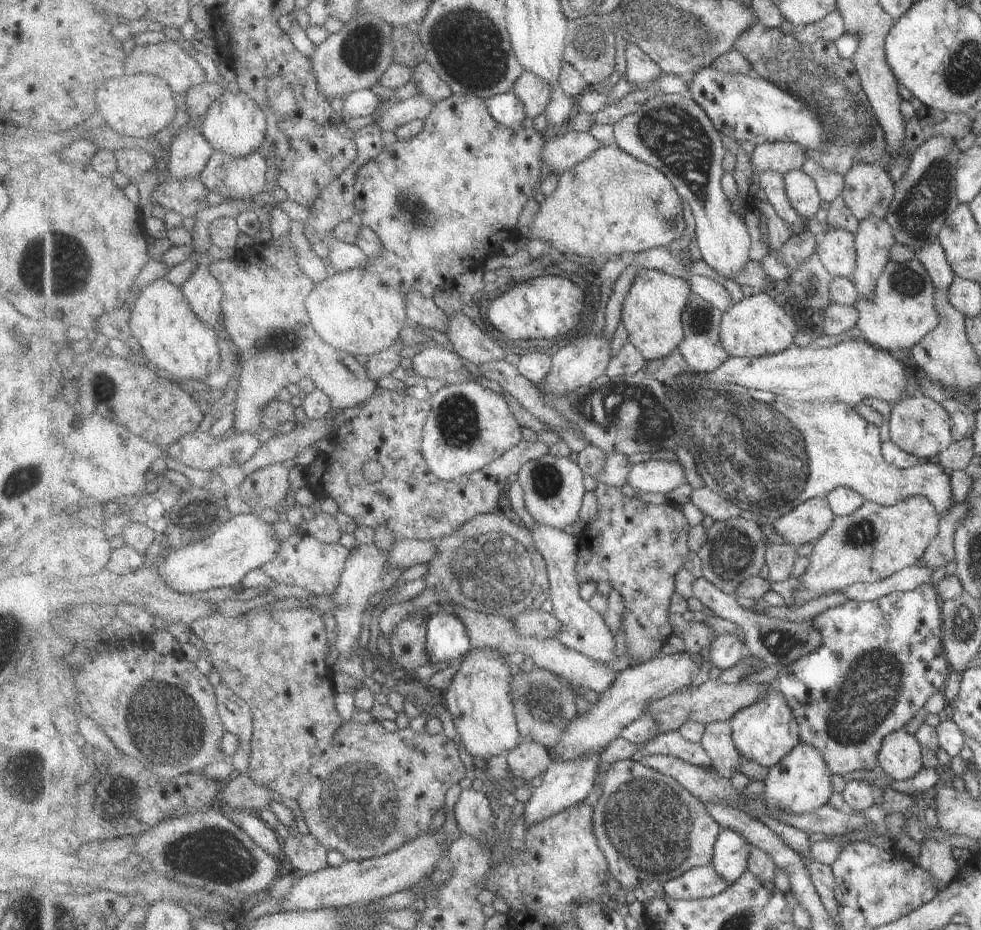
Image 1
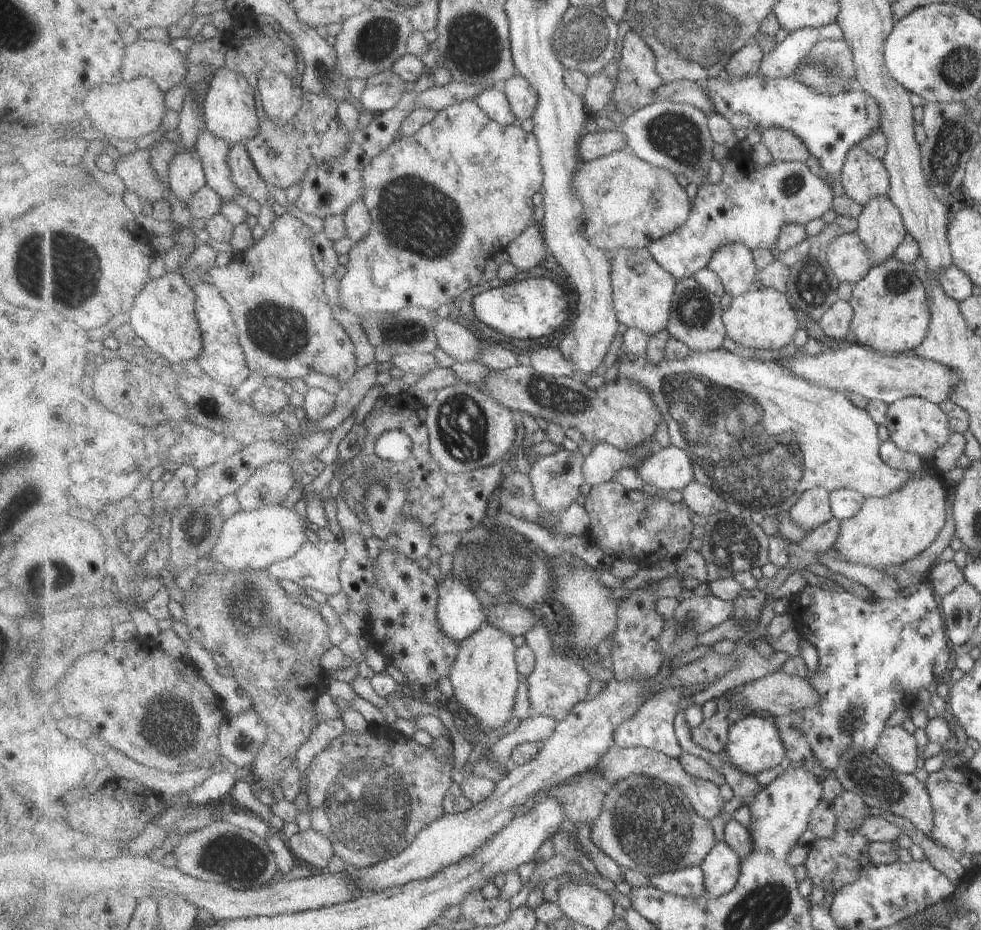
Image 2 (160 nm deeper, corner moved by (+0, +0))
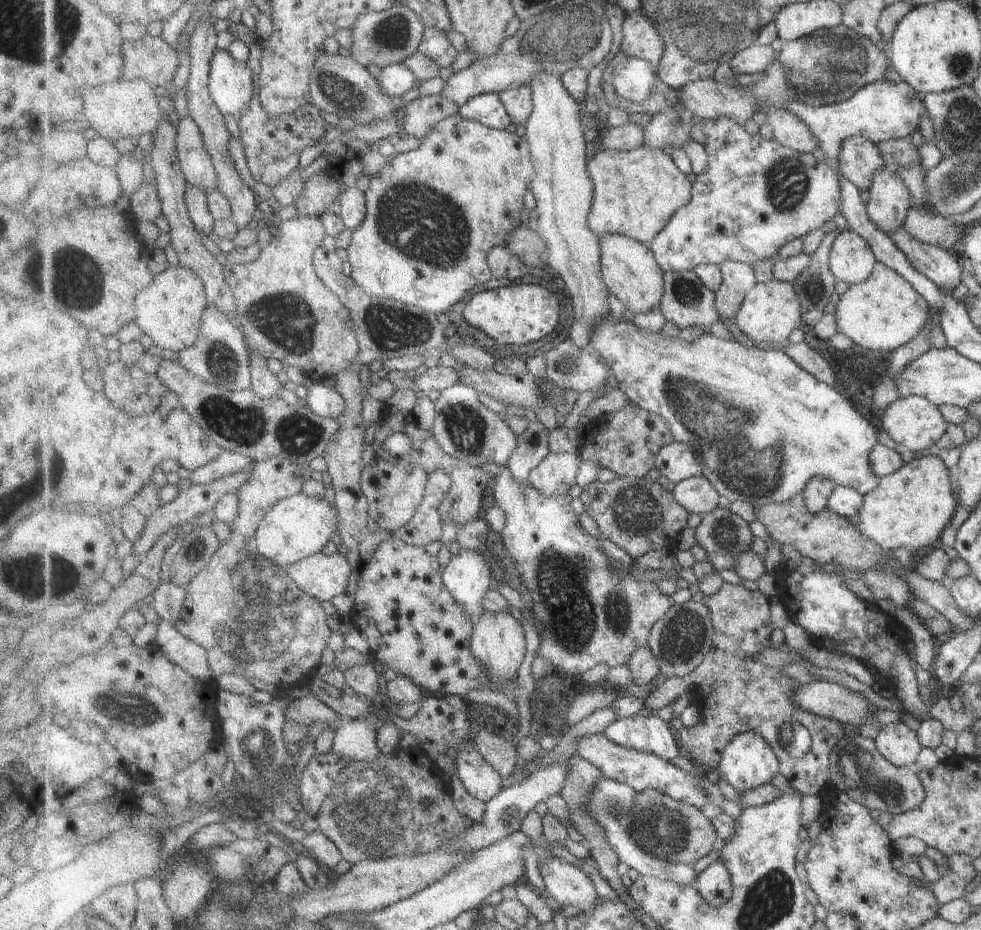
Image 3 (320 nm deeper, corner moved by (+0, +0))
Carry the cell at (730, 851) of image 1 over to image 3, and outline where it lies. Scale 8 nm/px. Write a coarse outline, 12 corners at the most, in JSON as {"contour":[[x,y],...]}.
{"contour":[[719,860],[698,875],[701,896],[717,908],[734,895],[732,874]]}

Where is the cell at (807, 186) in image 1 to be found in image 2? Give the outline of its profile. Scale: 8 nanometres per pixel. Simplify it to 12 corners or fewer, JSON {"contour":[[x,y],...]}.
{"contour":[[727,158],[688,222],[648,248],[679,280],[715,250],[778,246],[833,208],[803,162]]}

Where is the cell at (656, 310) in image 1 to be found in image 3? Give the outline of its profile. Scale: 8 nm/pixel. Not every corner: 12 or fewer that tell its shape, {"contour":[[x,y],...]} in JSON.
{"contour":[[600,239],[602,274],[628,315],[659,307],[664,269],[645,243]]}

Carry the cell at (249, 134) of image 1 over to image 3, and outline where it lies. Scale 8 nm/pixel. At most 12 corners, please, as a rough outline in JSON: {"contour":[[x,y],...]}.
{"contour":[[214,52],[211,96],[237,120],[254,97],[255,75],[231,52]]}

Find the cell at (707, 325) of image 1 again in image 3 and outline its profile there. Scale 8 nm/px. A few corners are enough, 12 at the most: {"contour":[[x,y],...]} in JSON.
{"contour":[[664,271],[660,309],[682,329],[721,320],[695,271]]}

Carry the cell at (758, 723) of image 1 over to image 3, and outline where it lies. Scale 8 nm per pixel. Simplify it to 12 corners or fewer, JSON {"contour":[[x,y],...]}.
{"contour":[[754,732],[723,751],[719,774],[736,792],[780,773],[772,746]]}

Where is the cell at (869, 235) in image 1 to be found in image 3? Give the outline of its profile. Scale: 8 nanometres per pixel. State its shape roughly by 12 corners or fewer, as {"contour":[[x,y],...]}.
{"contour":[[885,164],[864,204],[885,234],[904,224],[910,194]]}

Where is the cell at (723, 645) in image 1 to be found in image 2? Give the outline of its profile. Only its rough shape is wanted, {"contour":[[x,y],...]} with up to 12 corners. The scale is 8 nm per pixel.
{"contour":[[681,686],[657,692],[615,730],[619,748],[680,759]]}

